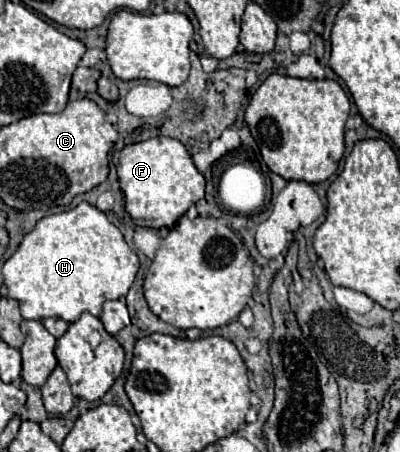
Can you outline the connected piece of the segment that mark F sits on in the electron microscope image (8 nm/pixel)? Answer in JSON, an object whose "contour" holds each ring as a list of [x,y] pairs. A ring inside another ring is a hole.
{"contour":[[[166,136],[150,138],[138,144],[130,144],[120,152],[114,152],[112,162],[118,172],[118,182],[124,194],[126,210],[142,226],[172,228],[180,216],[186,214],[190,204],[205,197],[206,180],[196,170],[192,156],[182,142]]]}

